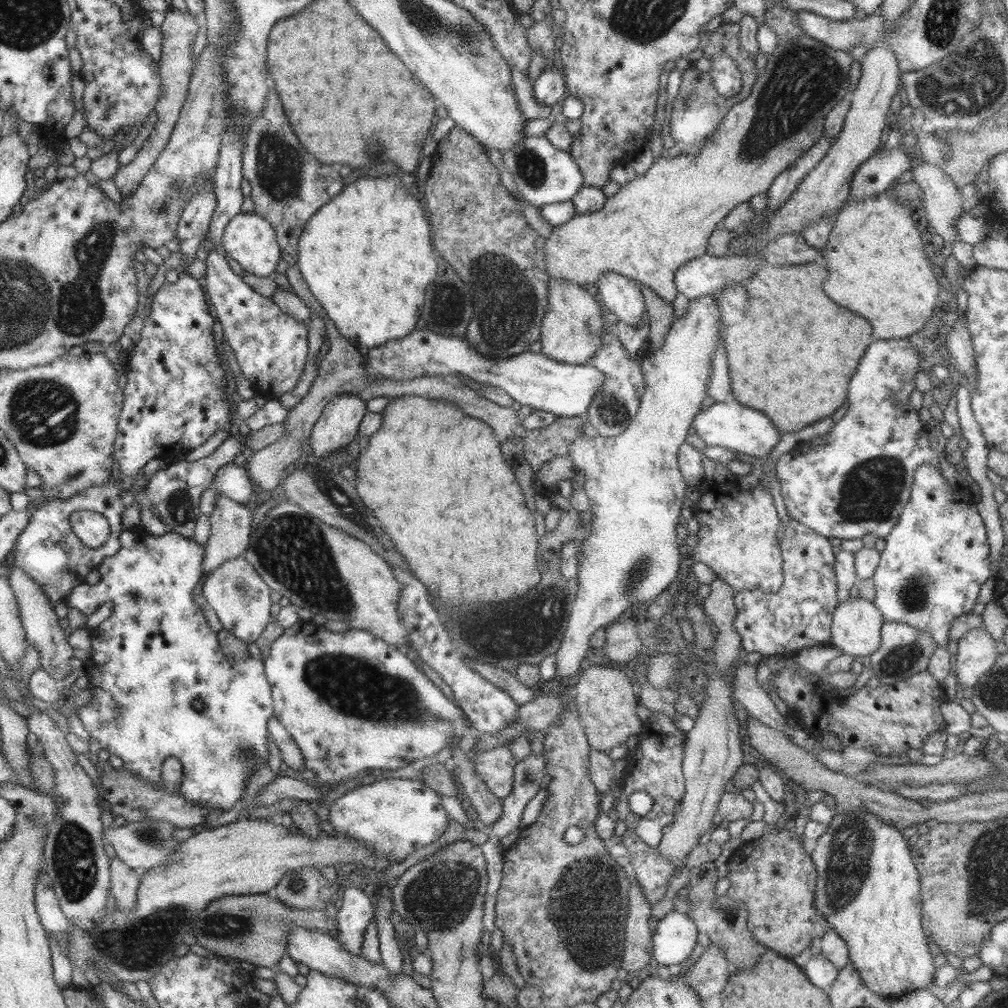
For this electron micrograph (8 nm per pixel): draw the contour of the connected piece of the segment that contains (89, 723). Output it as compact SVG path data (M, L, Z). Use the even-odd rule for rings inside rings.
M144 528L134 529L133 531L123 529L119 536L120 550L114 556L107 556L102 560L97 568L101 574L98 584L82 584L72 588L68 598L64 601L64 608L76 608L82 615L88 617L96 609L107 602L114 604L110 618L104 620L98 627L89 629L91 636L92 652L90 660L96 664L96 678L98 682L91 682L93 699L90 705L79 707L78 713L84 729L90 734L93 742L98 742L101 750L106 750L110 755L120 756L124 762L124 769L129 770L134 776L146 782L163 785L162 768L163 762L168 757L177 758L183 766L184 777L175 791L188 799L191 803L202 805L210 814L219 815L225 810L230 810L238 800L240 801L245 793L245 784L249 775L255 771L257 762L268 761L268 722L273 717L273 698L271 695L271 686L267 681L265 667L262 661L256 660L250 656L246 660L240 660L230 664L226 656L222 653L217 639L217 633L213 632L208 626L206 618L201 608L198 607L193 598L193 590L200 582L204 574L203 558L204 546L199 545L195 540L183 537L181 534L166 532L163 535L152 536ZM203 702L203 707L198 708L196 704Z

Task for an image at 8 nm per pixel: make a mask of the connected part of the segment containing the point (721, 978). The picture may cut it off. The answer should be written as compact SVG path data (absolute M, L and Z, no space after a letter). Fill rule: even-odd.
M711 944L687 970L685 980L690 979L687 984L698 993L702 1002L706 1002L710 996L721 994L728 986L729 965L721 948Z

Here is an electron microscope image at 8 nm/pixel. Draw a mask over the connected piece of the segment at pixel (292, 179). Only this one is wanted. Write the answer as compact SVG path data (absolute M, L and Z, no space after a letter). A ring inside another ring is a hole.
M270 88L262 116L254 120L242 151L243 178L250 183L254 212L274 227L280 249L289 260L295 260L301 232L308 219L330 198L340 194L342 178L326 164L310 156L294 136L276 92Z

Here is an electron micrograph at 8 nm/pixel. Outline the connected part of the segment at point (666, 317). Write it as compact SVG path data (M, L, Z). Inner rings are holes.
M639 284L642 291L646 322L649 323L649 342L651 350L662 348L671 324L674 322L673 305L662 300L649 286Z

